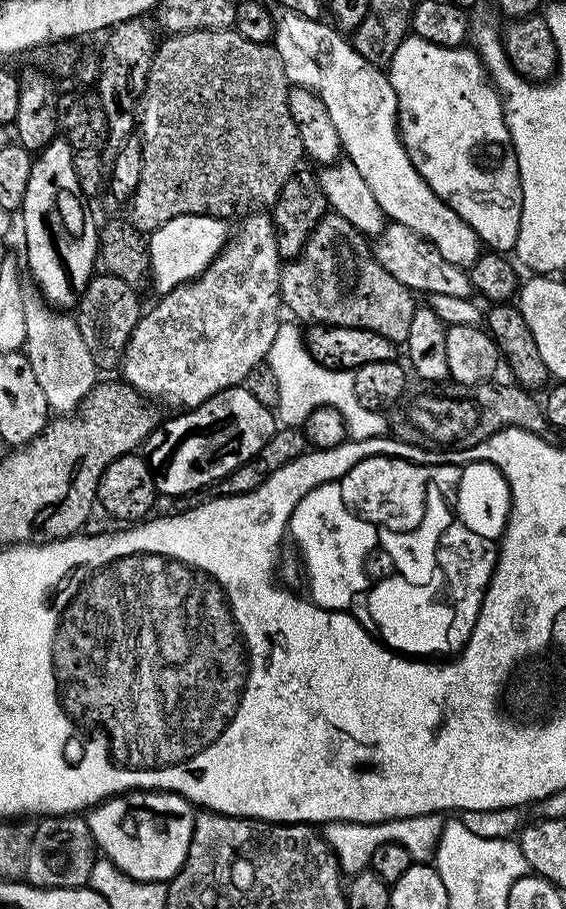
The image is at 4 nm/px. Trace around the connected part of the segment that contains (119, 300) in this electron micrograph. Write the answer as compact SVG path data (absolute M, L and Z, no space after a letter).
M96 274L88 281L86 290L80 296L80 302L74 309L74 319L82 334L82 342L86 342L86 350L90 350L90 358L94 358L97 369L121 367L130 334L142 315L136 291L133 285L127 284L122 278Z

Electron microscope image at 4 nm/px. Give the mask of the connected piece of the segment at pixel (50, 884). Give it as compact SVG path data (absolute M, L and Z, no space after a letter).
M83 815L50 816L34 827L30 858L26 862L26 880L34 888L82 888L91 881L97 859L96 839Z

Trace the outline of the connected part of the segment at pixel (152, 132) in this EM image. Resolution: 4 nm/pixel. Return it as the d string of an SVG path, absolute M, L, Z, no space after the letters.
M235 30L177 32L164 39L159 41L156 57L150 66L148 84L144 88L142 115L138 120L138 139L142 150L142 178L138 178L138 186L127 205L129 206L127 215L130 217L132 227L141 234L150 234L158 230L158 226L166 226L170 218L179 216L233 218L232 216L236 215L236 217L243 218L255 209L252 208L255 204L265 204L265 206L275 204L286 178L290 178L290 174L294 174L305 159L302 138L298 138L298 126L294 126L294 118L290 114L290 102L288 101L290 85L284 73L282 58L276 52L275 47L272 44L250 42L250 38L242 38L242 34L238 34Z

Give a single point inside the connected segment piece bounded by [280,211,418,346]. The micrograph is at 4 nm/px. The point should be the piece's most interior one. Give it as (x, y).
(332, 281)

